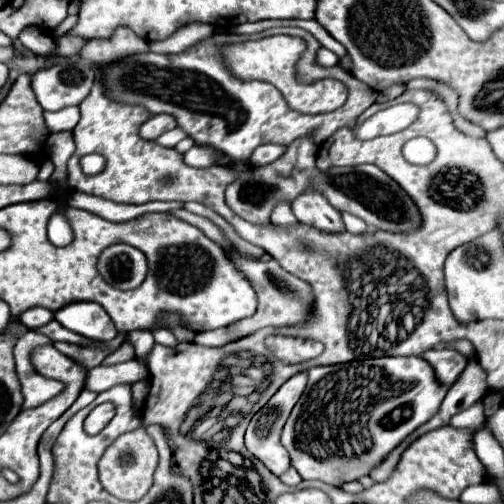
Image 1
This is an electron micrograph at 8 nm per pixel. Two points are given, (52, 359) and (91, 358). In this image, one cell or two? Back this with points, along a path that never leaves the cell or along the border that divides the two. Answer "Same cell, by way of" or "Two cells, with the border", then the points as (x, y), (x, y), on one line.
Two cells, with the border (51, 344), (58, 352), (68, 356), (68, 358), (72, 358), (72, 360), (88, 369)

